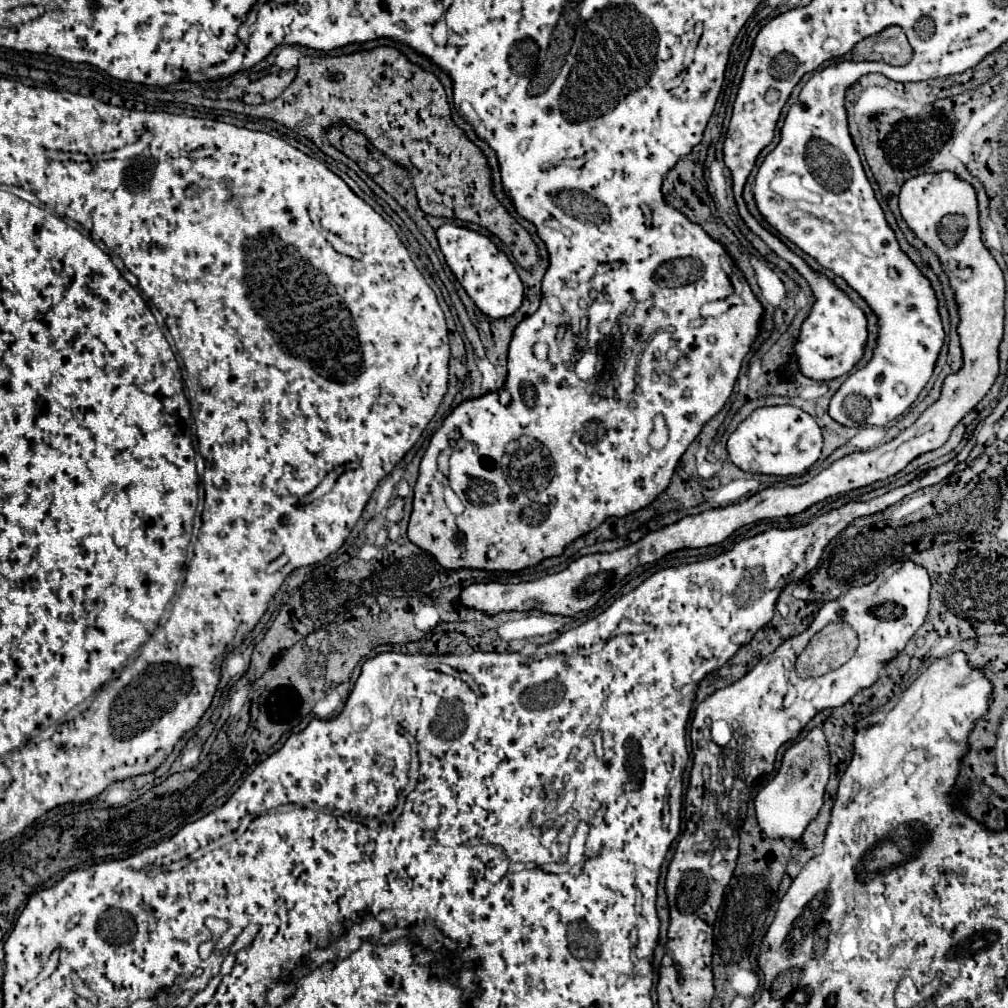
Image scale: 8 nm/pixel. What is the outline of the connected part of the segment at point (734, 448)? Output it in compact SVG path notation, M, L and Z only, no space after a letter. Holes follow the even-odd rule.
M793 405L761 407L759 411L765 411L765 413L753 411L729 435L727 439L729 461L743 471L765 475L796 476L807 471L821 455L821 431L815 419L807 415L803 409L797 409ZM765 415L769 415L767 421L765 421ZM761 427L763 427L763 435L761 435ZM805 449L807 453L803 453Z

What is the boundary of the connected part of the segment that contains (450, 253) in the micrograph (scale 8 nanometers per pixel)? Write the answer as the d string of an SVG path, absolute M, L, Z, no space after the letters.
M447 223L437 229L437 241L449 269L485 315L489 315L491 319L501 319L513 315L519 309L523 301L524 286L519 275L515 275L515 267L511 265L511 261L507 257L501 257L499 251L493 251L497 247L493 247L489 239L471 229Z

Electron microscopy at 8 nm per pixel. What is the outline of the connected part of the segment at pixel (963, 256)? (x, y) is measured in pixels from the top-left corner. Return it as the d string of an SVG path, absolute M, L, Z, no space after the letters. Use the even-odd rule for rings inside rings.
M923 173L903 183L899 193L899 211L909 229L921 239L929 249L933 249L941 261L945 275L949 277L949 285L953 289L953 297L957 303L959 313L959 341L963 353L963 367L957 373L945 377L941 387L941 397L927 407L919 419L901 431L895 439L883 443L871 451L859 451L845 455L831 463L827 469L817 473L811 481L799 487L767 487L743 503L707 509L697 515L687 515L673 525L667 525L657 531L649 531L639 541L621 547L611 553L593 553L575 559L567 569L541 577L531 583L517 583L517 585L501 585L501 583L477 583L469 585L461 593L461 601L467 607L481 609L485 613L501 613L501 611L529 611L533 607L545 613L559 613L559 615L575 615L593 607L603 589L611 585L613 575L621 581L625 575L635 571L635 567L653 563L663 555L679 549L689 547L709 547L717 545L727 539L735 529L773 517L797 515L811 505L839 493L847 493L851 489L859 489L871 485L879 479L887 479L901 469L905 469L915 457L939 449L947 439L951 429L983 399L983 395L991 389L999 373L999 343L1003 337L1003 315L1005 315L1005 279L1003 271L999 269L997 261L981 243L979 231L979 211L977 211L977 197L975 189L959 181L953 173ZM943 241L959 241L955 247L947 247ZM529 599L529 601L527 601ZM591 601L591 603L589 603Z

